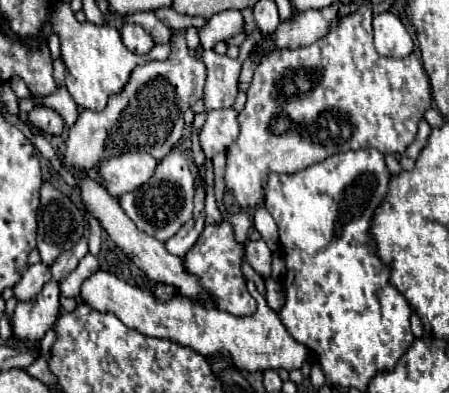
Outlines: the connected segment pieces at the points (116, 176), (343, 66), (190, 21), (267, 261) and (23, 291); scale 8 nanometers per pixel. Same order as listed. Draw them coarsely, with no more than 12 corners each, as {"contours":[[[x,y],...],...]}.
{"contours":[[[124,153],[100,165],[112,197],[144,185],[160,161]],[[372,5],[254,69],[224,185],[350,149],[404,153],[430,107]],[[158,9],[158,19],[168,29],[204,27],[204,17],[180,15],[174,9]],[[264,239],[246,243],[246,259],[270,277],[272,251]],[[30,265],[14,287],[18,301],[32,299],[50,279],[50,265]]]}

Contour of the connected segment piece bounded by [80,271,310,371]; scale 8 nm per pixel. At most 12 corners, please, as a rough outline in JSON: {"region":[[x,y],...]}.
{"region":[[110,271],[80,295],[148,337],[228,355],[242,371],[300,369],[310,357],[256,285],[250,317],[182,295],[158,301]]}

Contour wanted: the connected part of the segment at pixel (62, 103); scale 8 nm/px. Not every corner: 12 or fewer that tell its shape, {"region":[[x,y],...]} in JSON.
{"region":[[66,87],[42,103],[64,117],[68,127],[78,119],[78,107]]}

